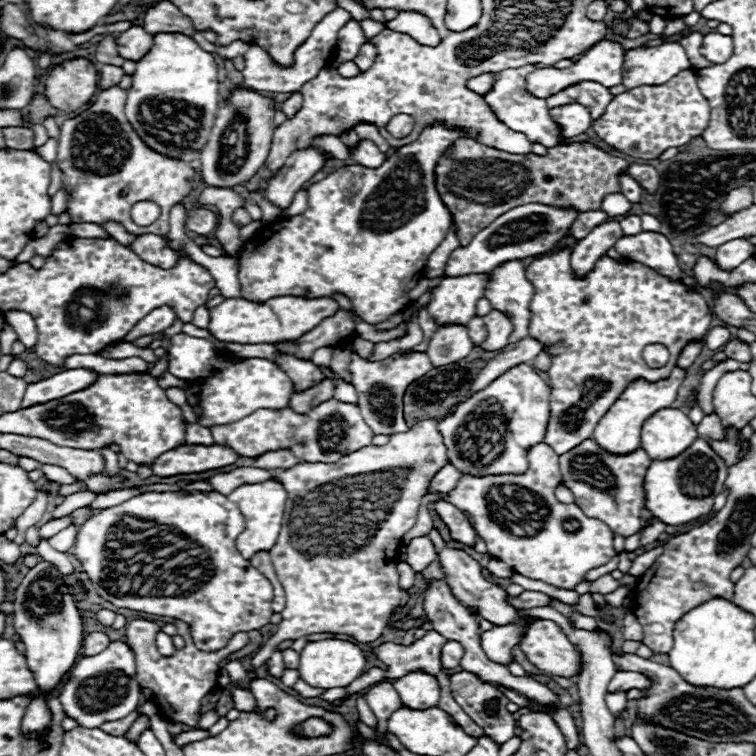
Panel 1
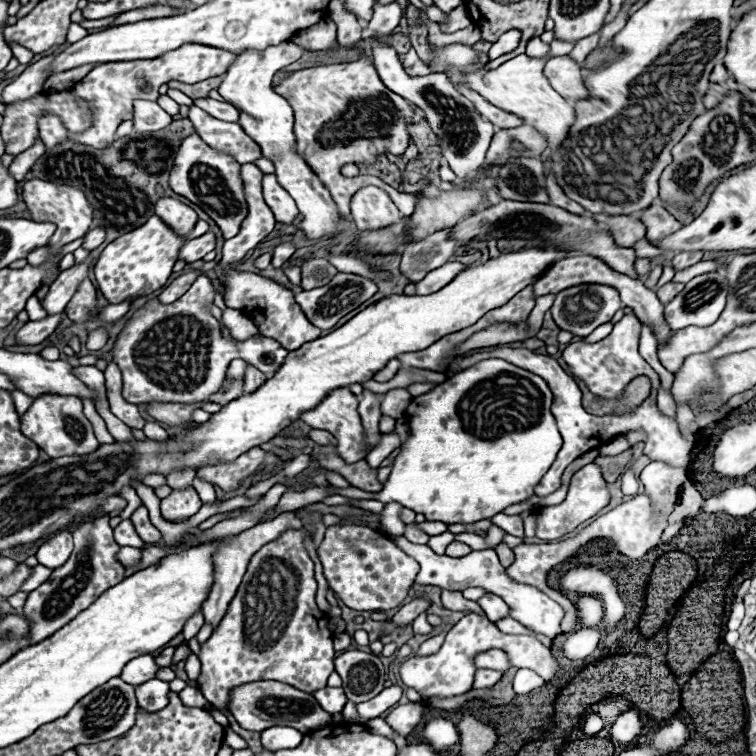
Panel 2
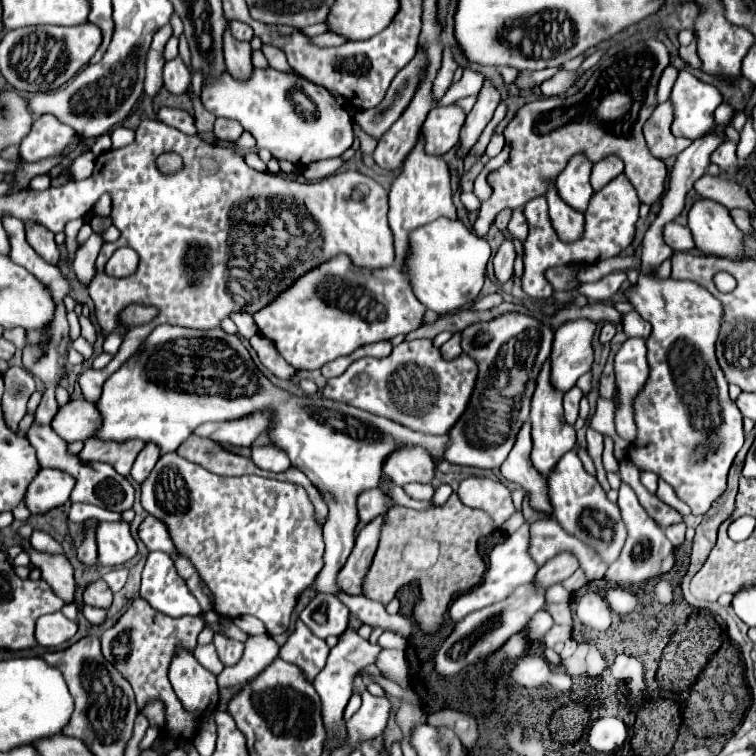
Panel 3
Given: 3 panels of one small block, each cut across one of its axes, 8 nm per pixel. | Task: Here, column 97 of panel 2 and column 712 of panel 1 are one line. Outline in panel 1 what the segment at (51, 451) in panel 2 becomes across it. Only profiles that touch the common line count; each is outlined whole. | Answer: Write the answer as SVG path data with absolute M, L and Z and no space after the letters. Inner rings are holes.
M732 426L724 430L724 440L708 440L708 444L726 462L728 468L744 460L744 456L750 450L750 442L746 438L740 440L740 430Z

